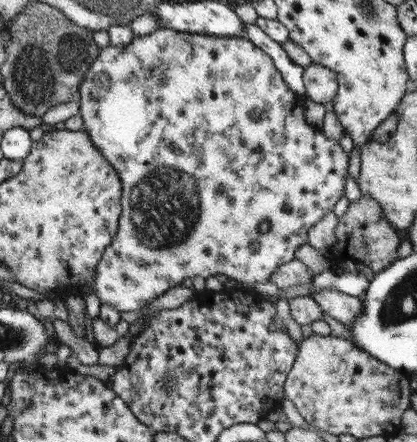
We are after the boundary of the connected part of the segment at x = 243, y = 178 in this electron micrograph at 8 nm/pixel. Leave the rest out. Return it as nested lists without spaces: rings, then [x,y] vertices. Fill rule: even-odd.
[[[160,26],[149,34],[134,36],[128,45],[111,44],[101,48],[86,72],[79,90],[80,114],[84,120],[85,130],[89,133],[93,146],[118,172],[122,184],[118,229],[115,238],[107,245],[101,260],[97,263],[93,278],[93,290],[101,304],[111,305],[120,313],[140,310],[170,288],[179,287],[186,278],[194,276],[206,279],[209,276],[225,274],[228,279],[232,278],[237,283],[243,282],[248,286],[269,281],[271,274],[281,264],[291,262],[295,251],[308,243],[310,228],[334,210],[335,205],[344,196],[350,152],[343,151],[340,144],[331,139],[323,140],[323,154],[321,150],[317,150],[317,146],[321,146],[321,142],[317,144],[315,140],[319,138],[315,136],[319,129],[306,121],[305,104],[297,100],[298,94],[282,79],[272,58],[248,38],[207,36]]]

